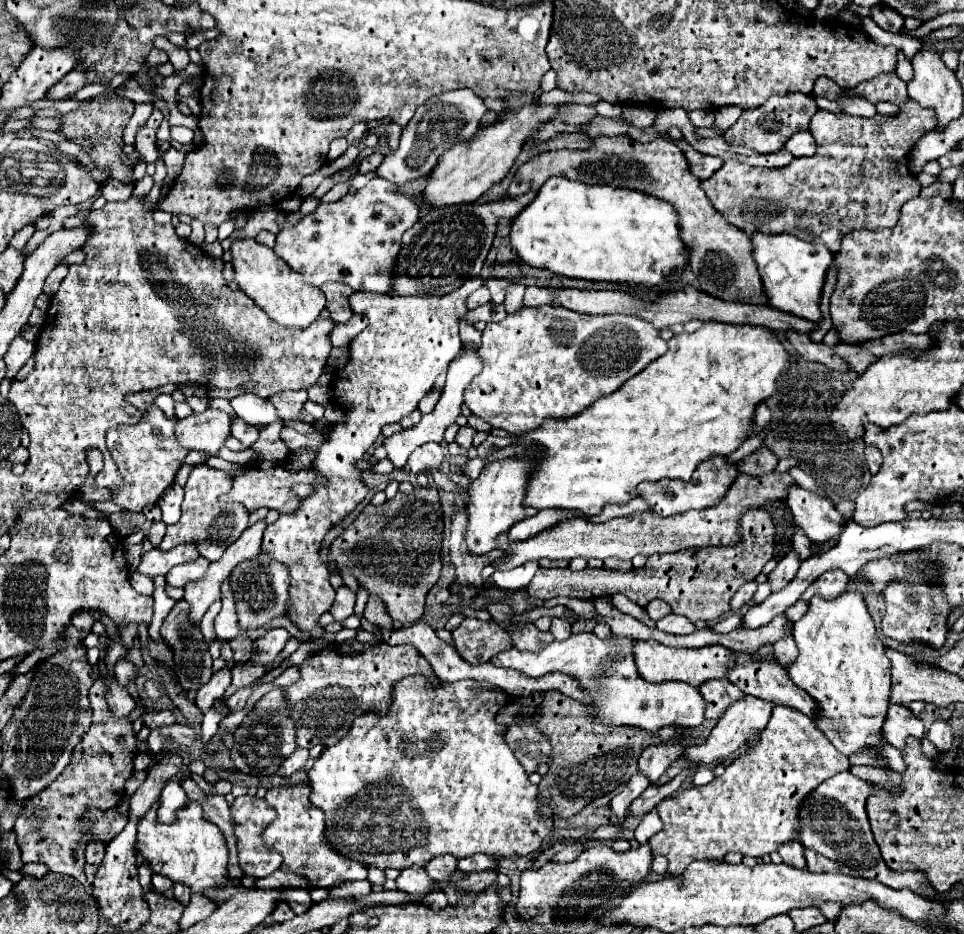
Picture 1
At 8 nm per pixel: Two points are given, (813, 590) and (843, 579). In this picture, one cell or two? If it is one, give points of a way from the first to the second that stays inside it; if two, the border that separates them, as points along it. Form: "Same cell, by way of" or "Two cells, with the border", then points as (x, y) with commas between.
Same cell, by way of (832, 587)

